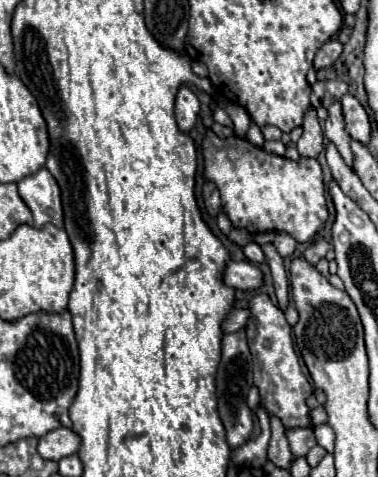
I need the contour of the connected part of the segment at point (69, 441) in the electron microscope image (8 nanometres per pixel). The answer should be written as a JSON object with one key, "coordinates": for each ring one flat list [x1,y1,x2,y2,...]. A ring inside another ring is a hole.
{"coordinates":[[59,427,55,431,49,431,47,435,43,435,39,439,39,455,43,459,51,459,51,461,59,461,63,457,75,455,77,449,81,445,81,437,67,427]]}

